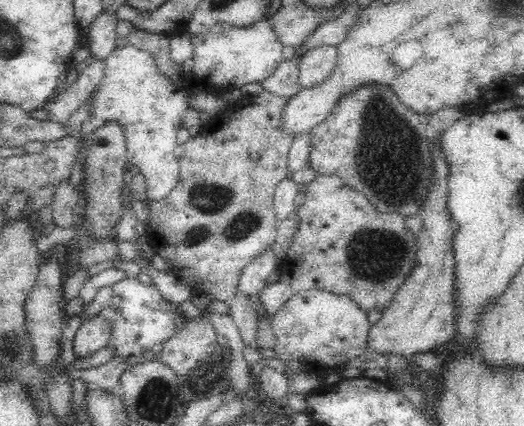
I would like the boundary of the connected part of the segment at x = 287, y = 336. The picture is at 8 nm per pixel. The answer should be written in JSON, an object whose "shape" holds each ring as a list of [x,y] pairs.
{"shape":[[[304,290],[294,294],[272,317],[273,350],[288,364],[286,373],[298,373],[306,370],[306,366],[310,370],[326,371],[328,366],[343,365],[367,349],[367,334],[372,325],[367,312],[357,302],[325,290]]]}

